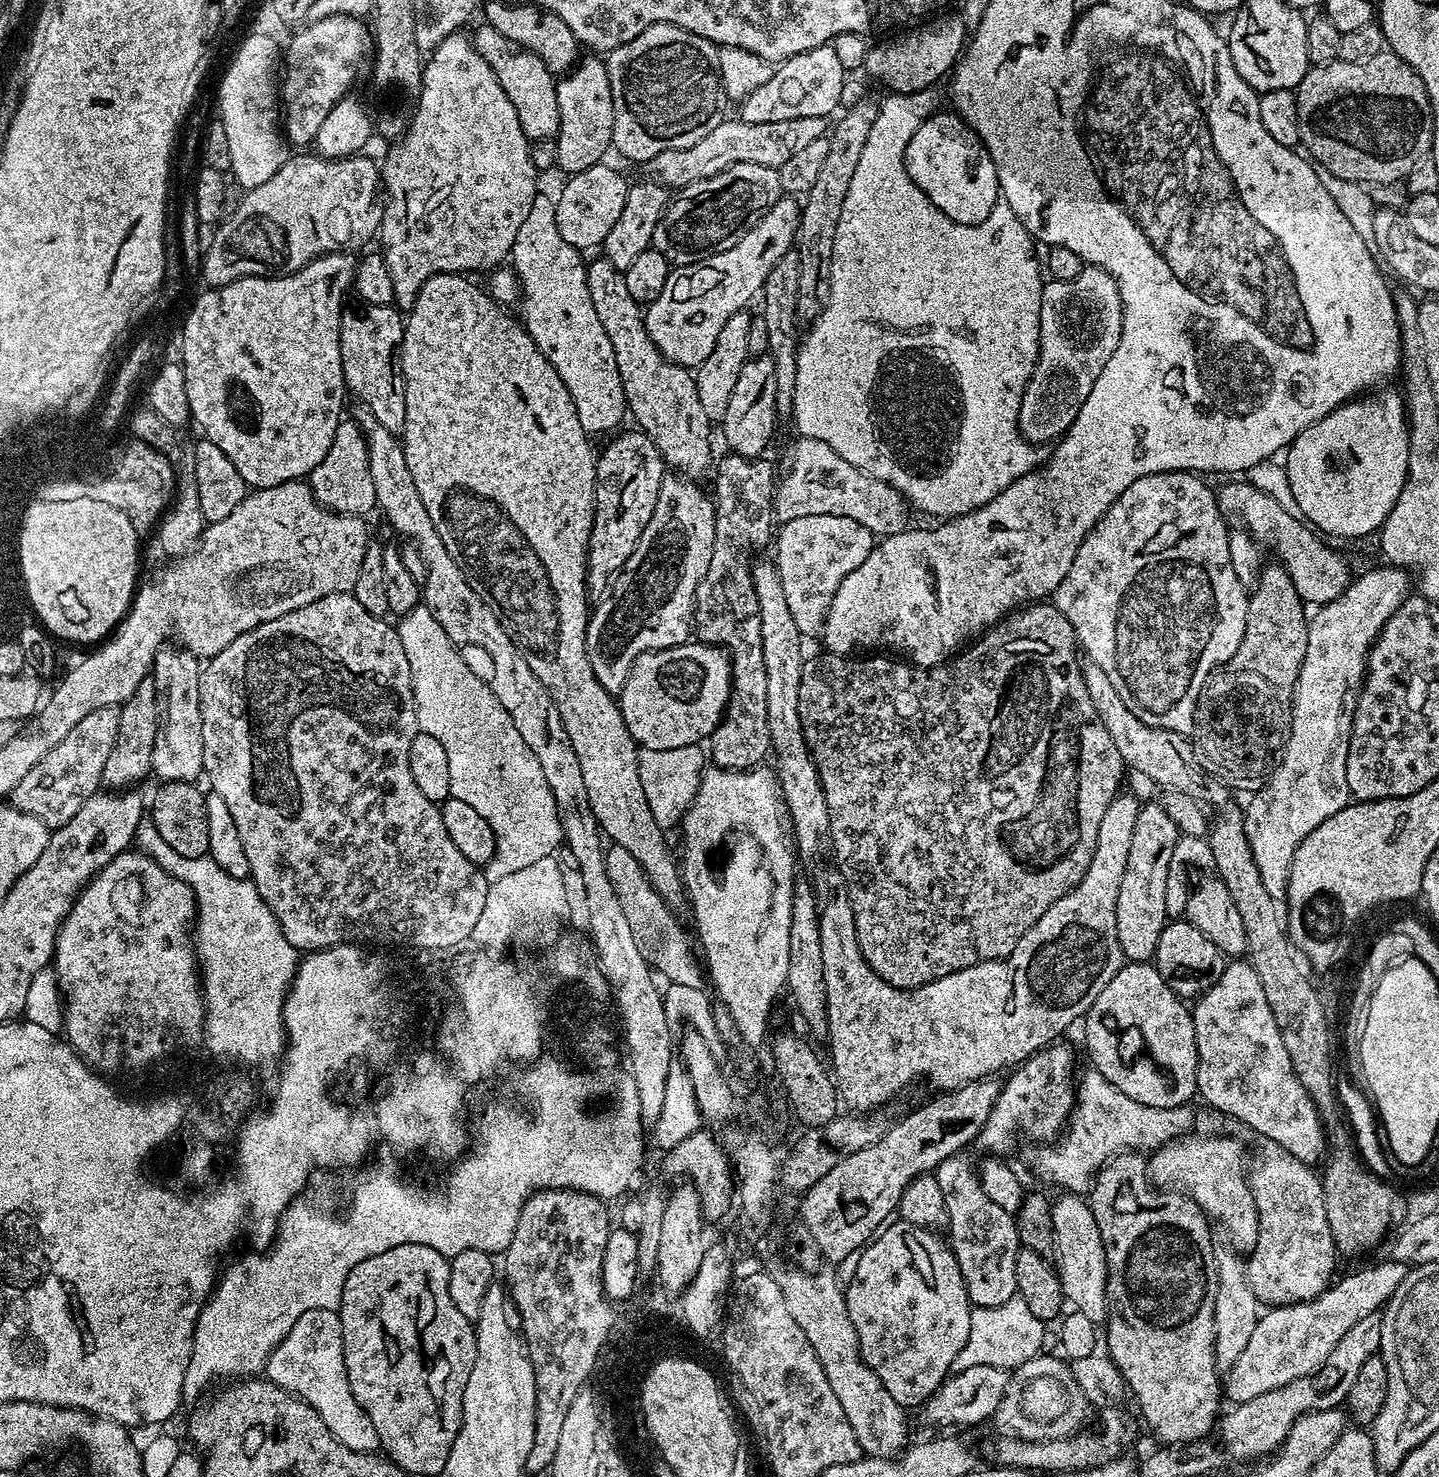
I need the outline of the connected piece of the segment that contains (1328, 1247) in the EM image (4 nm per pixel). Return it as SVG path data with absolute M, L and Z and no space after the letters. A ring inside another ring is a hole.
M1264 1140L1261 1145L1256 1152L1256 1165L1253 1168L1251 1165L1247 1173L1248 1187L1252 1189L1254 1206L1258 1210L1258 1240L1254 1250L1246 1256L1248 1285L1261 1305L1301 1304L1324 1293L1333 1279L1332 1267L1338 1261L1336 1243L1332 1241L1330 1226L1326 1222L1320 1176L1274 1142Z

